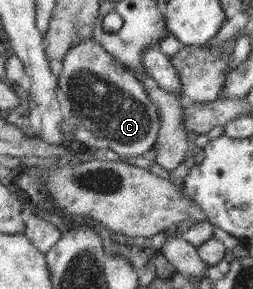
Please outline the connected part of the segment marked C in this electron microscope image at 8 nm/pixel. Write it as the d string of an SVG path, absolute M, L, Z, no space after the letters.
M94 39L71 46L62 59L57 86L69 100L74 118L95 137L107 140L107 148L119 156L150 156L160 130L157 105L145 93L143 83Z

